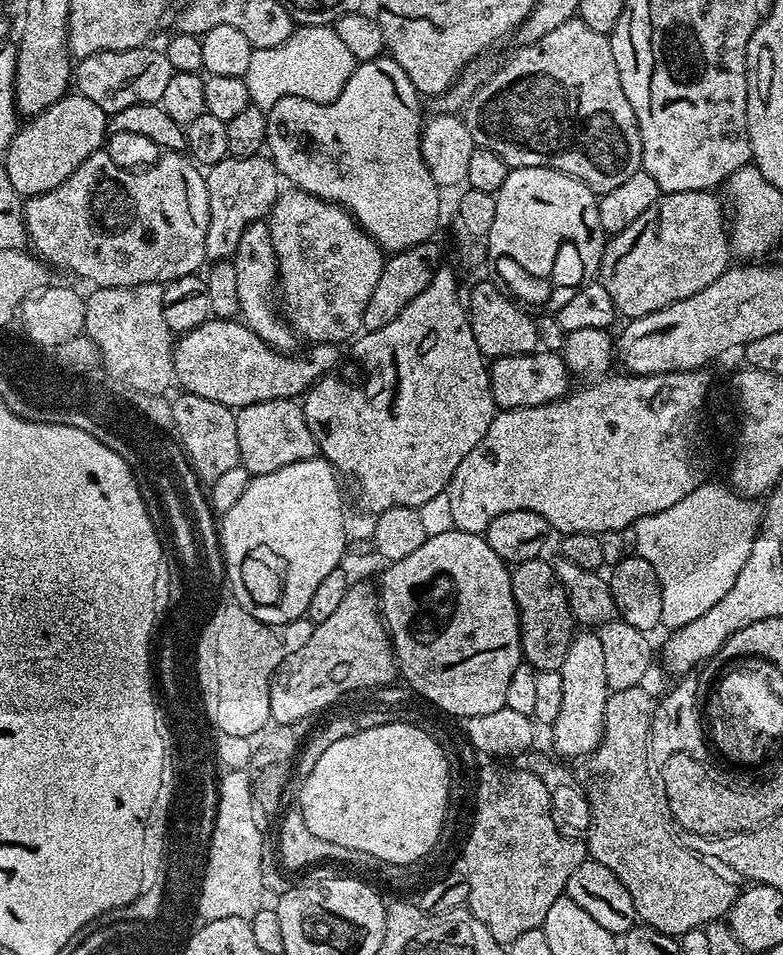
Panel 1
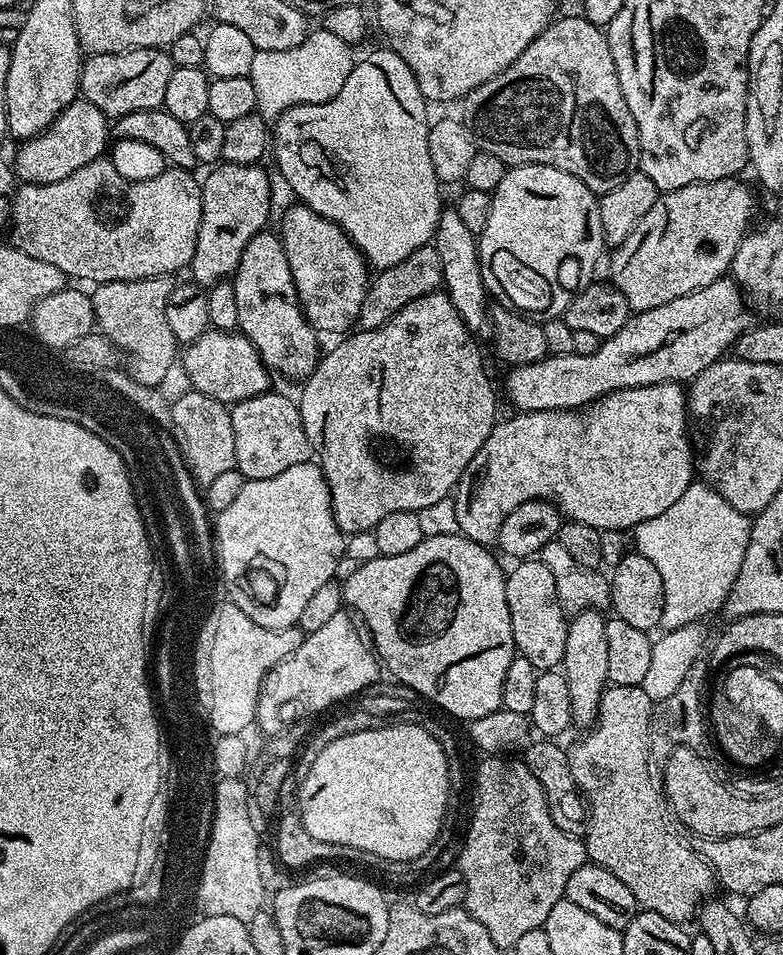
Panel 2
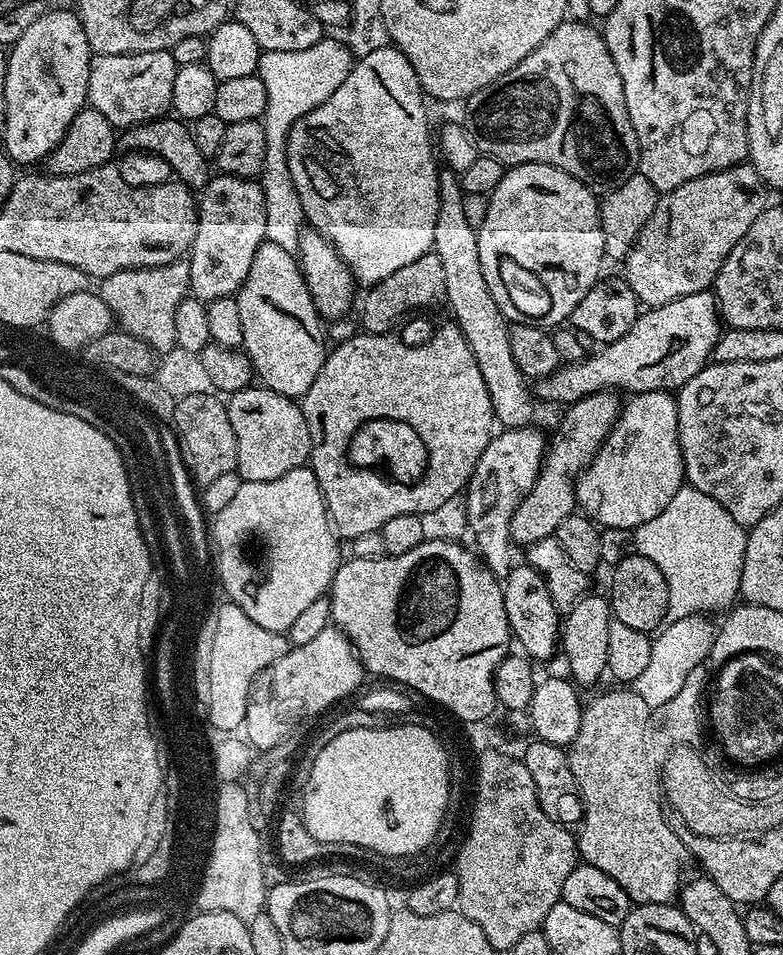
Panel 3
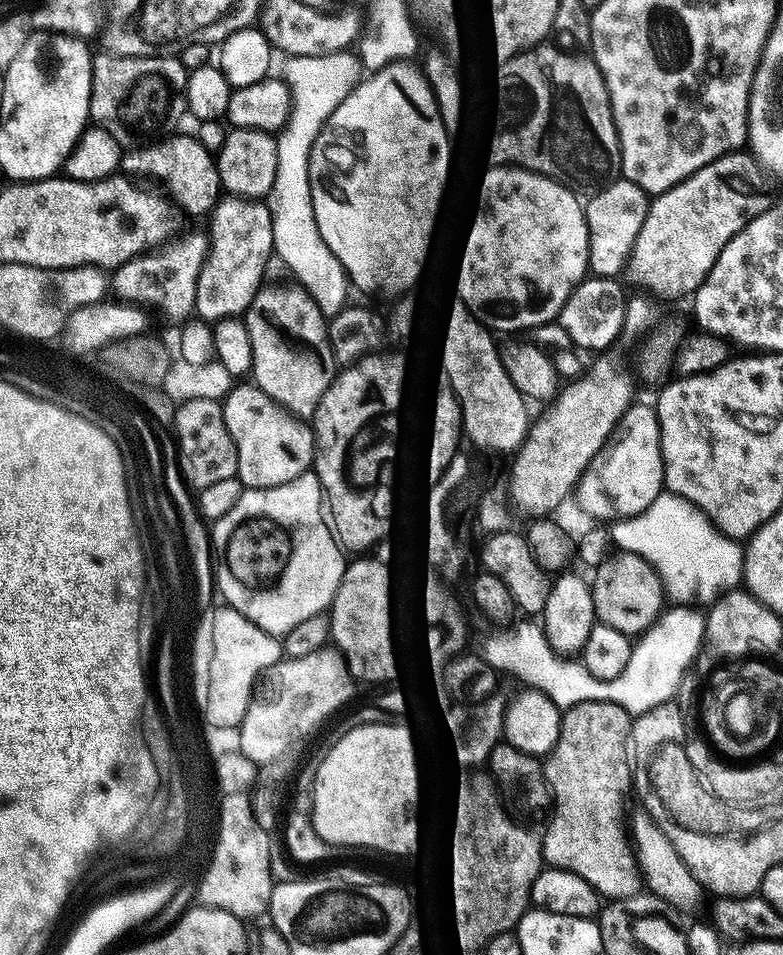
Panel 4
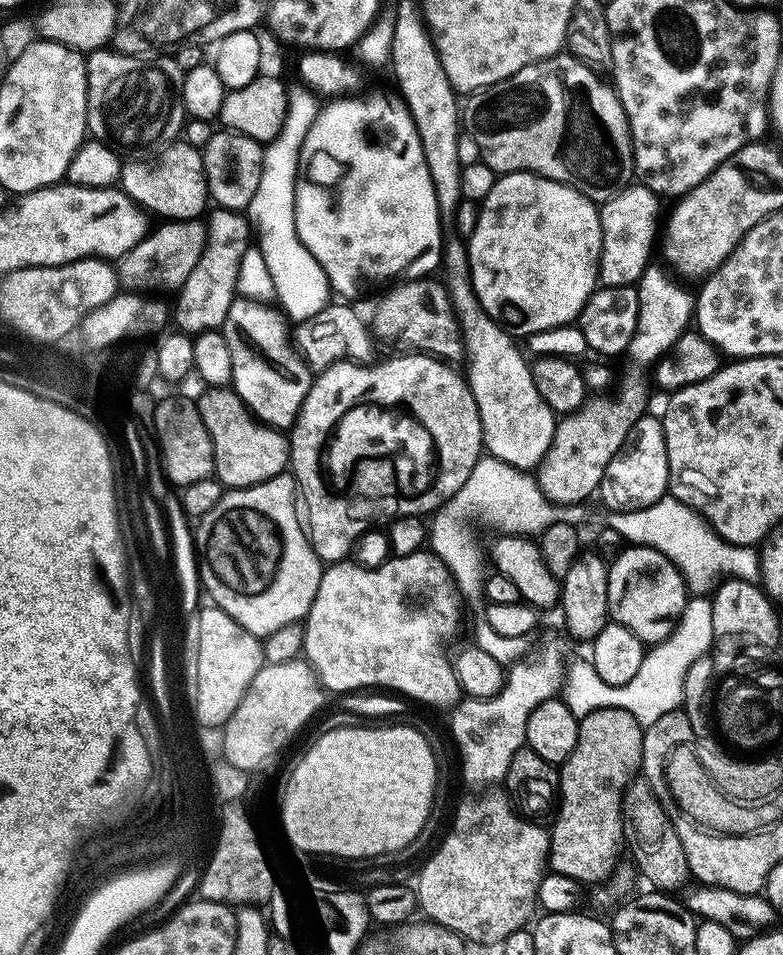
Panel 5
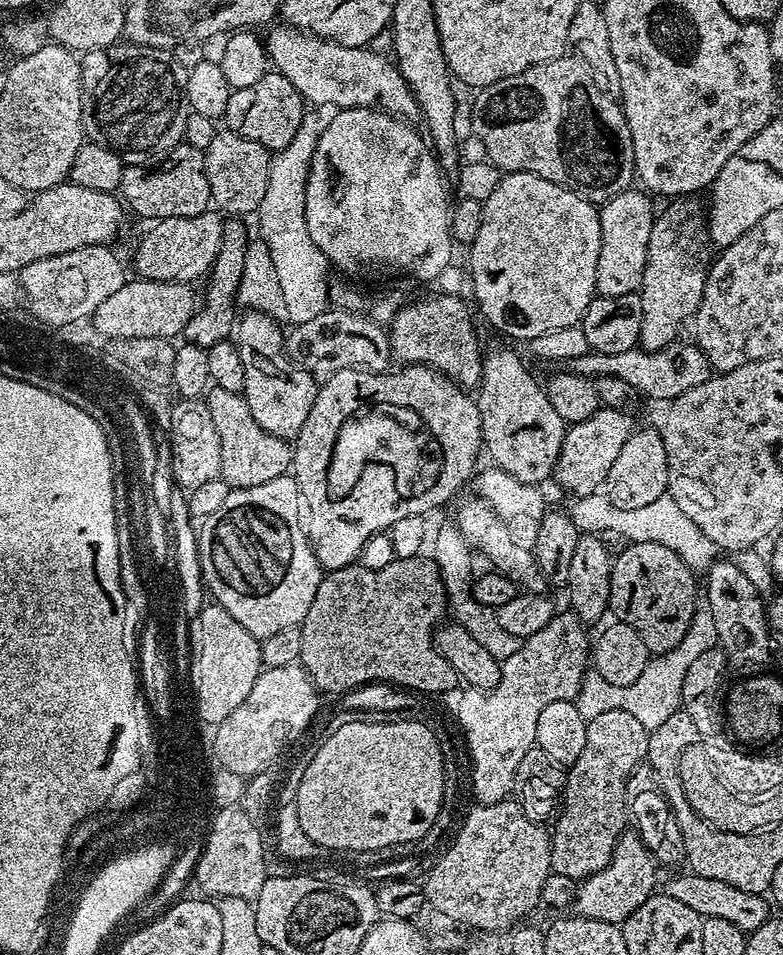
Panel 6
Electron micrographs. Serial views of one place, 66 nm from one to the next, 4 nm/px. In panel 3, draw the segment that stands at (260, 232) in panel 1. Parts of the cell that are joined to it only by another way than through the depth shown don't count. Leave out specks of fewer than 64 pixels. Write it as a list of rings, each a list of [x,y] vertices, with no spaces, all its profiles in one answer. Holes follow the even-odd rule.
[[[265,239],[250,262],[250,272],[235,300],[242,320],[242,348],[259,383],[283,396],[303,398],[322,369],[326,347],[319,328],[322,317],[316,311],[297,257]]]

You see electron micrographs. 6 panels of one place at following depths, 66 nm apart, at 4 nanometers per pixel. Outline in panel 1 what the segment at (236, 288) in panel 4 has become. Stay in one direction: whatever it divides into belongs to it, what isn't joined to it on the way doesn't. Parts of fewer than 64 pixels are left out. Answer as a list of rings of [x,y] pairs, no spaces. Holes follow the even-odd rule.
[[[267,155],[230,156],[207,169],[210,222],[206,230],[204,254],[215,262],[235,257],[242,230],[271,212],[282,191],[282,177],[276,164]]]

